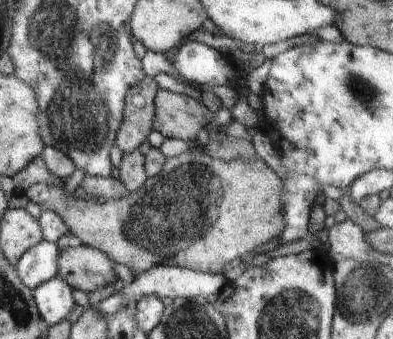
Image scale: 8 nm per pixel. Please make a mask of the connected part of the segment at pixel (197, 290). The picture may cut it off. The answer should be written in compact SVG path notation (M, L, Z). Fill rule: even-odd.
M159 265L159 267L153 267L149 271L136 273L135 280L131 283L122 285L121 291L115 292L111 297L99 301L97 305L93 307L95 311L99 311L101 315L105 317L111 317L117 314L117 311L121 311L125 305L129 303L135 303L143 297L151 297L151 295L157 295L161 300L164 297L195 299L197 297L208 298L210 295L219 294L219 291L225 285L227 279L223 272L220 273L208 273L190 268L178 267L177 265Z

